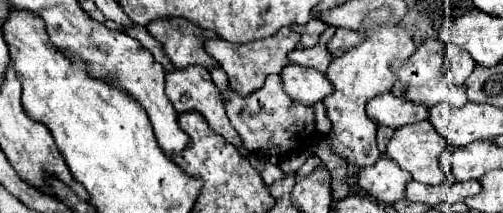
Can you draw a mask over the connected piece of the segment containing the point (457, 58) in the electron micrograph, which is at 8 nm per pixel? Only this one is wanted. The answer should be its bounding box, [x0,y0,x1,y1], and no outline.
[445,44,475,84]

